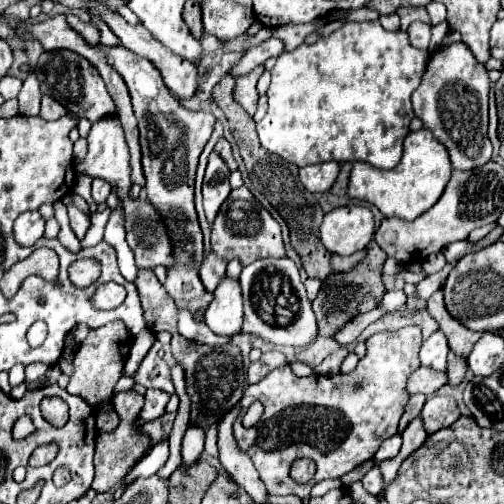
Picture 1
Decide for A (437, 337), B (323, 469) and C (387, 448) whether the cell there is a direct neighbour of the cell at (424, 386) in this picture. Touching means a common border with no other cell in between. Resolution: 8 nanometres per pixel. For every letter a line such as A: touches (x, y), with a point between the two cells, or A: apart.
A: touches (433, 368)
B: touches (407, 380)
C: apart

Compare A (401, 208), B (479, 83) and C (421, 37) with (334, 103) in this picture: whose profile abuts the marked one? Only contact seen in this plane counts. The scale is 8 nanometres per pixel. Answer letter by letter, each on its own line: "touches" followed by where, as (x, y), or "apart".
A: touches (384, 168)
B: touches (417, 87)
C: touches (412, 44)

